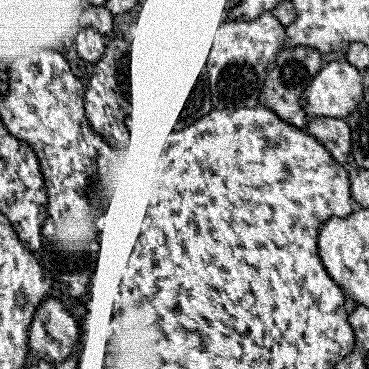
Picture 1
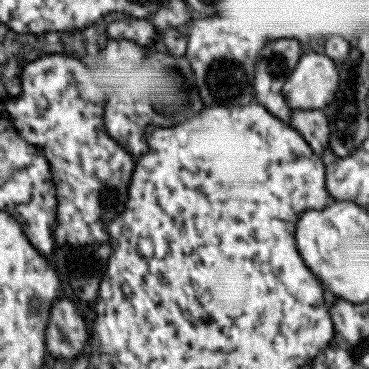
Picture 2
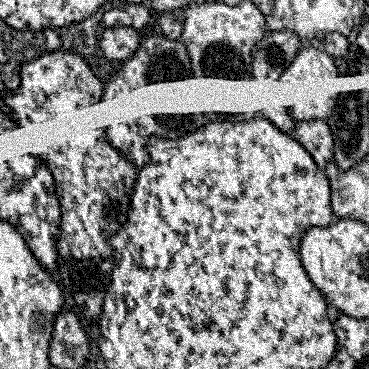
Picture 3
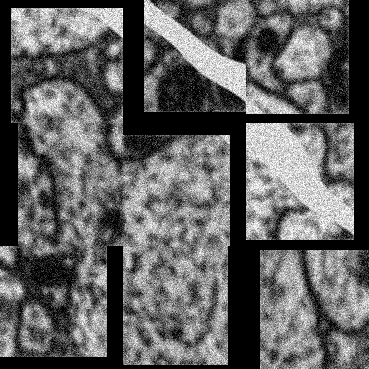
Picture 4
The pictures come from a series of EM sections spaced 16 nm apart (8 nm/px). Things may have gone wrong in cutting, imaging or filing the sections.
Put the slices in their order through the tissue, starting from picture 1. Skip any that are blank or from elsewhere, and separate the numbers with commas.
1, 2, 3, 4

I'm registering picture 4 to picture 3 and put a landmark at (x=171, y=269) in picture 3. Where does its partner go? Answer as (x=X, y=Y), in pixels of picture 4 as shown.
(x=137, y=270)

